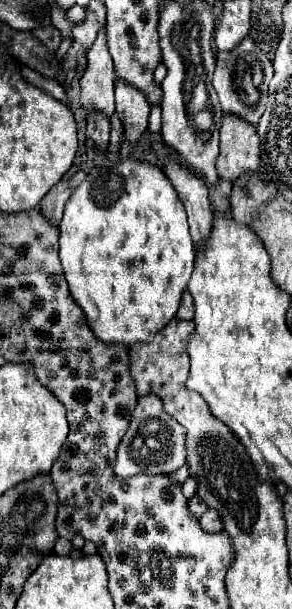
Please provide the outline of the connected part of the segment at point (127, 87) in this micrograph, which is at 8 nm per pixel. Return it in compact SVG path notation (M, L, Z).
M117 80L115 82L115 102L117 102L117 114L123 122L125 136L129 142L137 142L139 136L147 128L149 118L149 102L141 90L135 86Z

